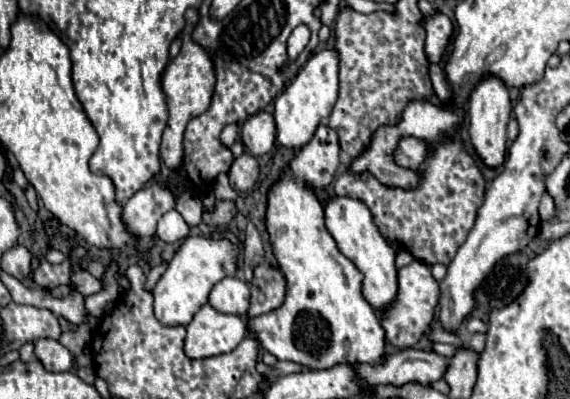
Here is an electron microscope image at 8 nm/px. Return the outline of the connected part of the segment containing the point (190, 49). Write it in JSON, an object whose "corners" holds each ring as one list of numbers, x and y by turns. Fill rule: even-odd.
{"corners":[[187,35,183,39,183,47,179,51,179,55,175,59,171,59,161,75,161,89,165,93,165,101,167,101,167,109,169,109,169,121,163,133,163,141,161,141,161,161,175,171,181,165,183,159,183,131,187,127,187,123,205,113,209,103,211,103,211,95,213,95,213,87,215,87,215,73,213,73,213,63,209,59,209,55,205,53,203,47,199,47,197,43,191,41,191,37]]}

